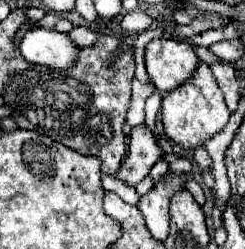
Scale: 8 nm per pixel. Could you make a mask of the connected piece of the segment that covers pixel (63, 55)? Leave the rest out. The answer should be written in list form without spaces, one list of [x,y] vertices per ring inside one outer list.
[[[42,27],[30,29],[20,43],[20,51],[24,59],[28,59],[28,63],[44,65],[48,69],[58,71],[66,71],[76,65],[78,61],[76,47],[78,45],[70,39],[70,35]]]

